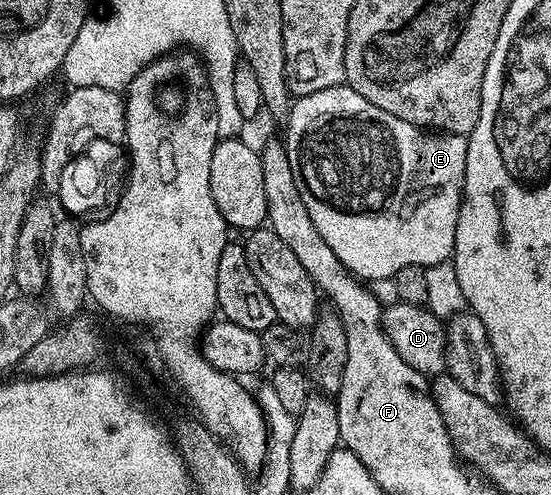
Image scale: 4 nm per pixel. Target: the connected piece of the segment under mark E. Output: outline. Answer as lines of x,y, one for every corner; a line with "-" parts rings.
347,84
299,95
291,103
286,126
286,149
294,163
302,204
318,228
318,236
330,244
330,252
342,260
349,274
361,280
391,279
407,266
427,268
451,259
466,172
465,135
425,132
382,112

